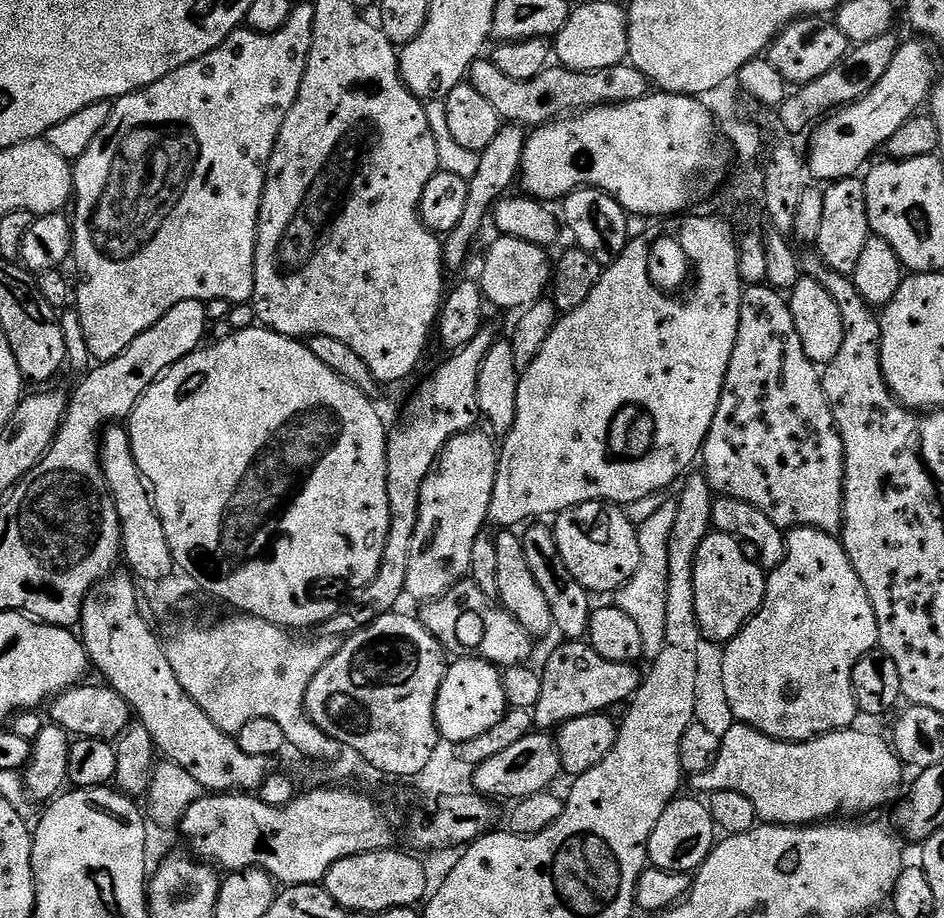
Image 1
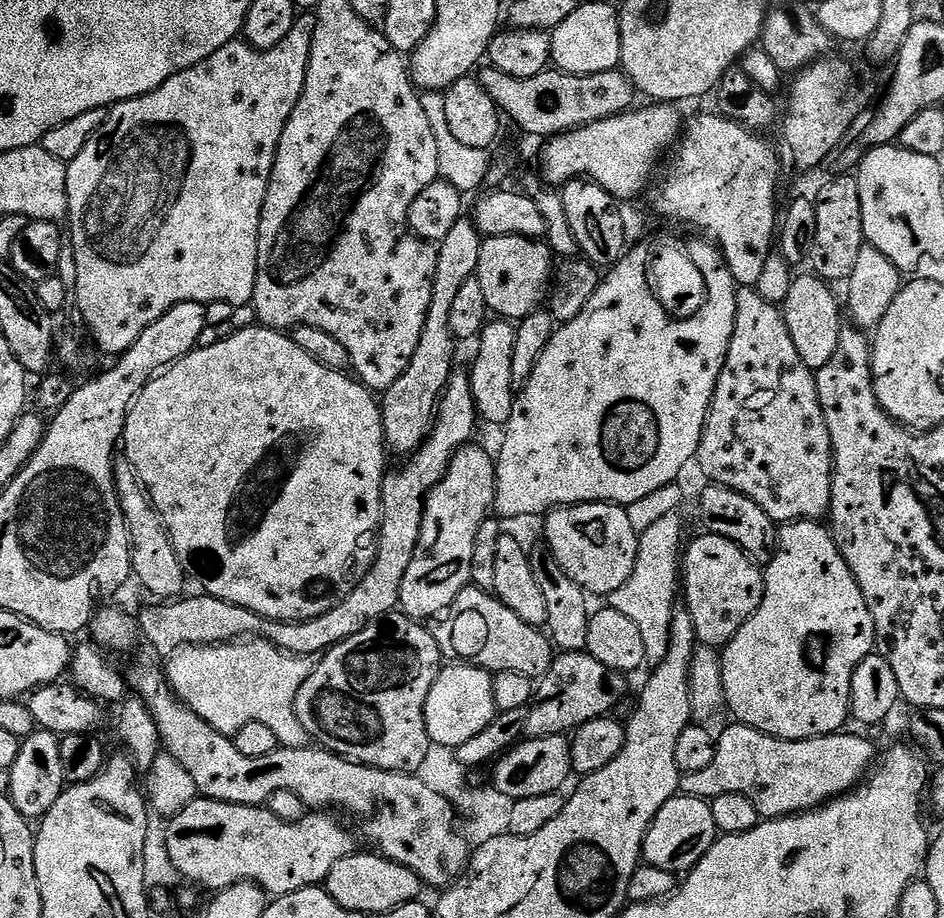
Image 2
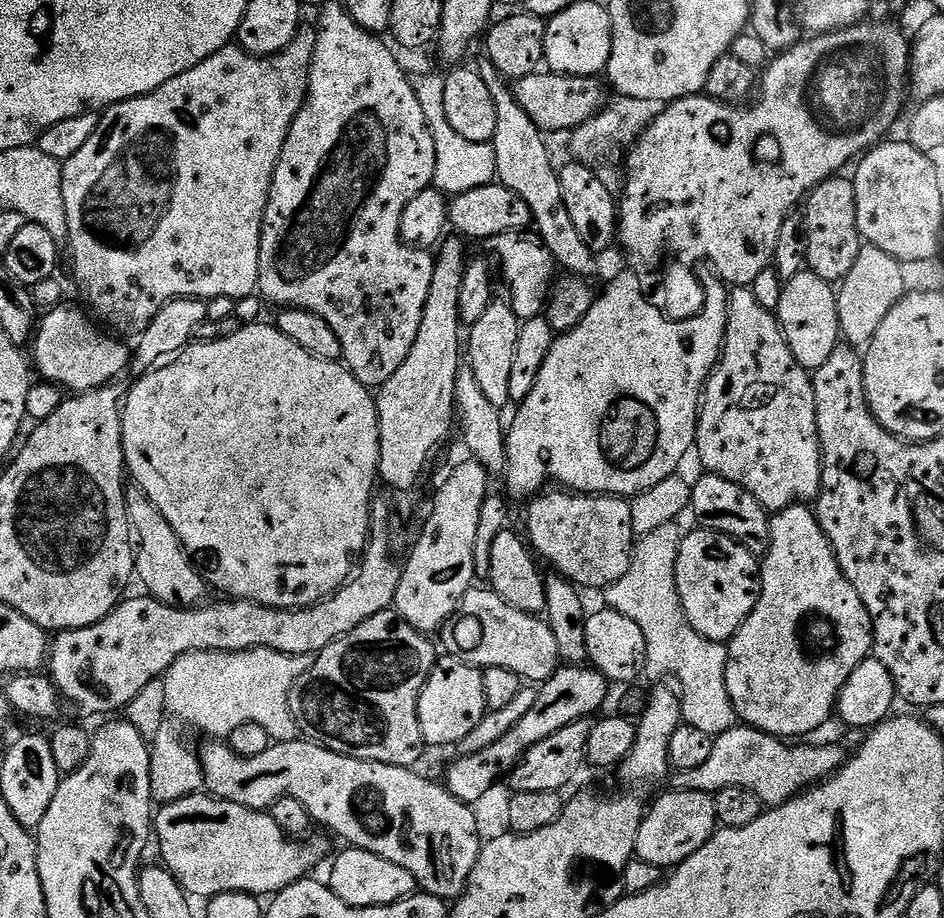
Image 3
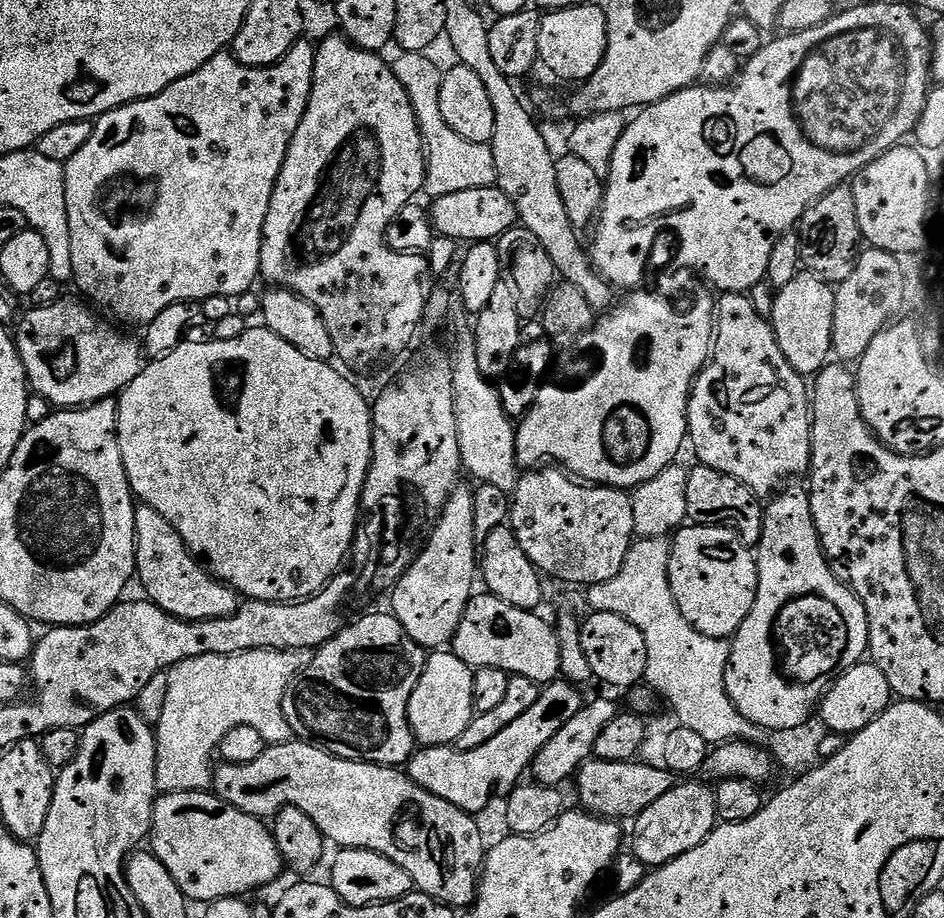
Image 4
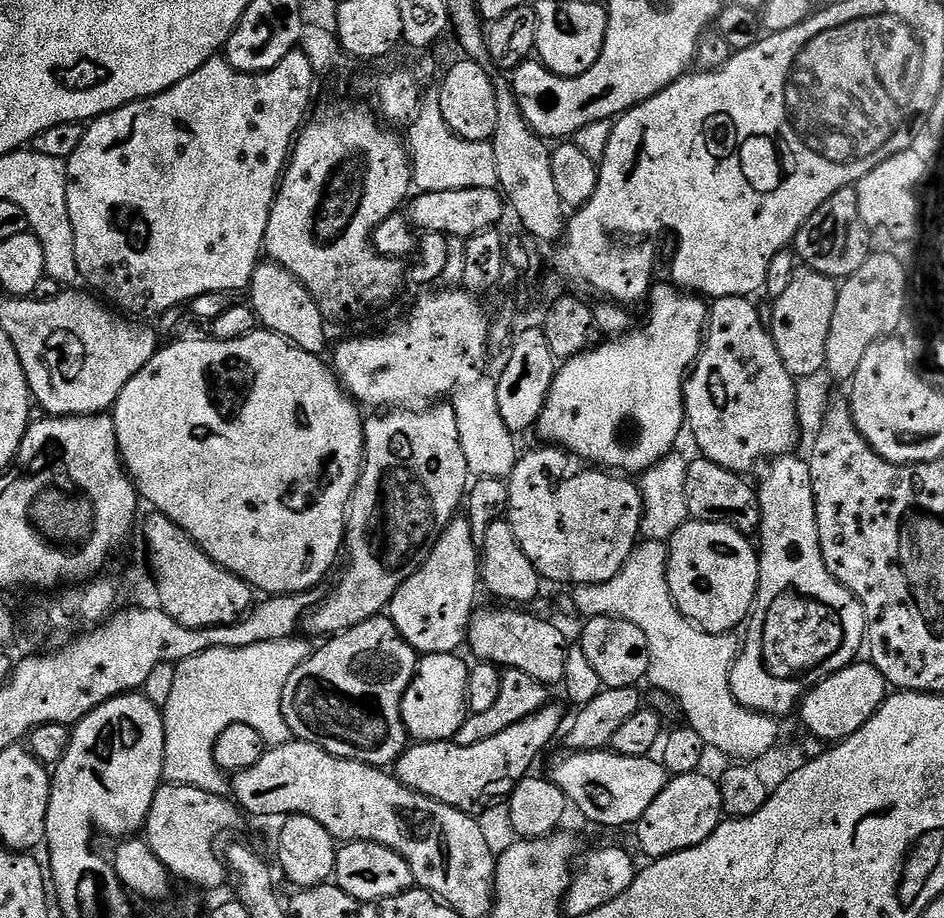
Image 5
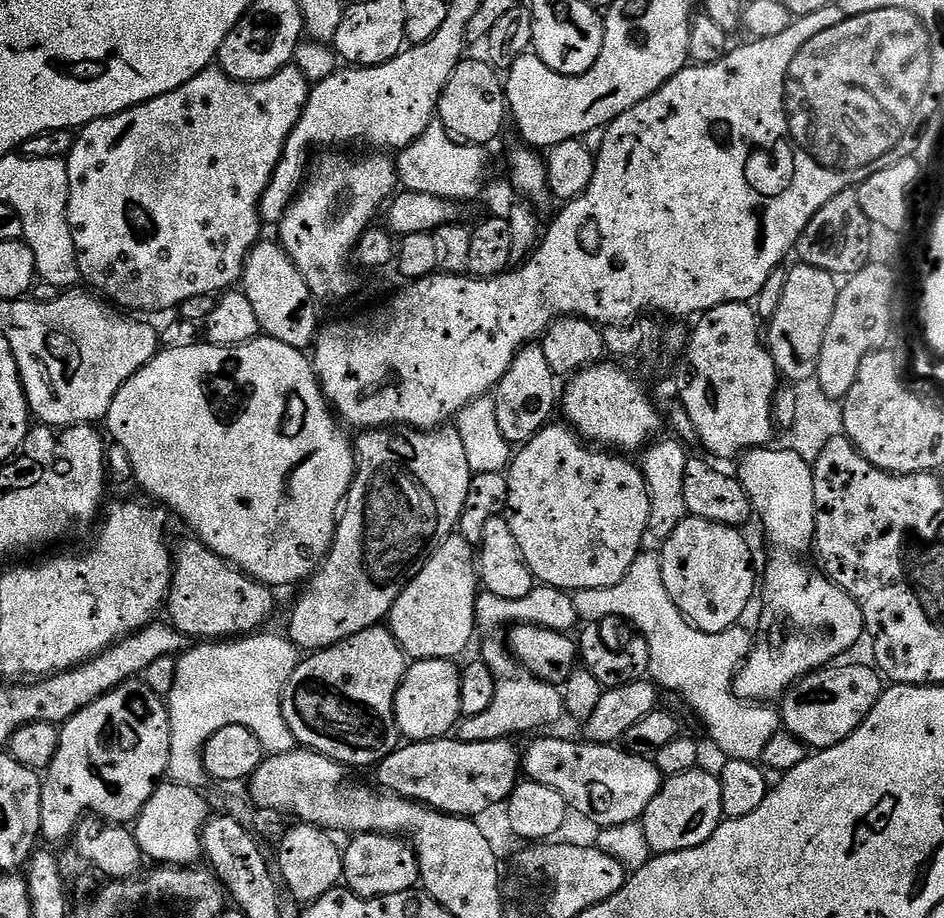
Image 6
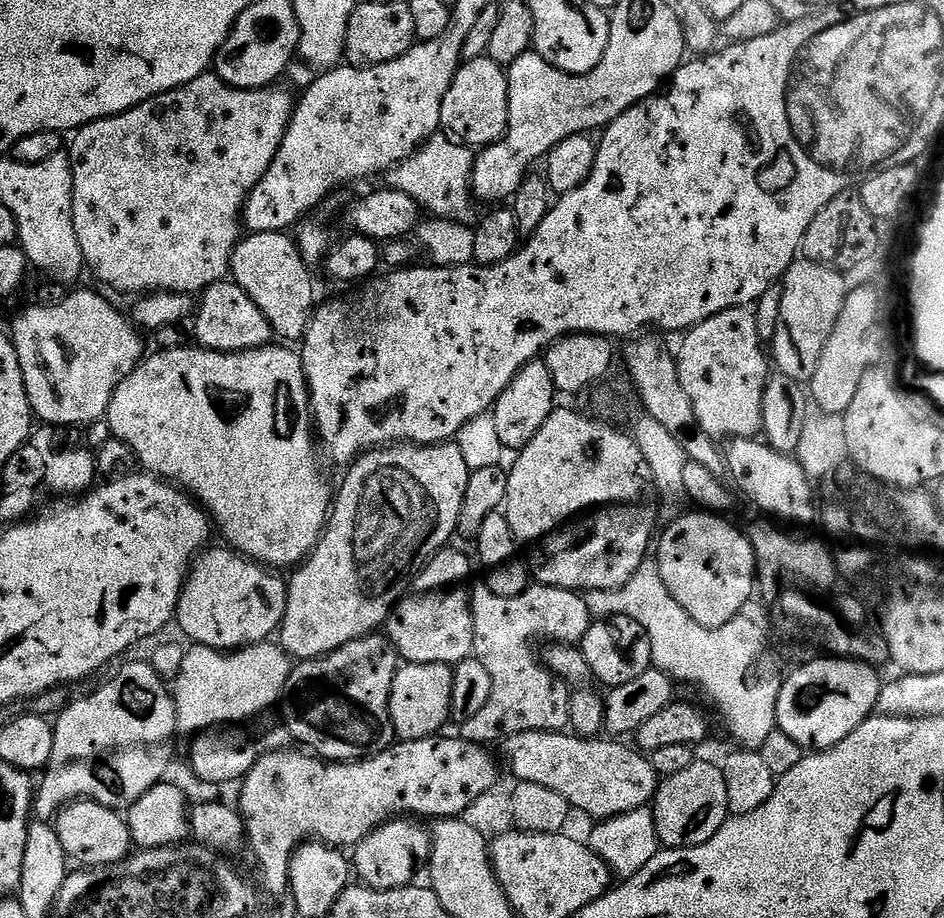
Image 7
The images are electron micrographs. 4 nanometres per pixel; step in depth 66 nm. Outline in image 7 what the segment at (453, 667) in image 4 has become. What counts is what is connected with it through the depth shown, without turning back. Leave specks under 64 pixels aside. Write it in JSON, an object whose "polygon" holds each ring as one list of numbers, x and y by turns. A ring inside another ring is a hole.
{"polygon":[[401,663,390,690,390,718,400,740,421,740,435,736,450,720,450,694,454,686,452,668,446,664]]}

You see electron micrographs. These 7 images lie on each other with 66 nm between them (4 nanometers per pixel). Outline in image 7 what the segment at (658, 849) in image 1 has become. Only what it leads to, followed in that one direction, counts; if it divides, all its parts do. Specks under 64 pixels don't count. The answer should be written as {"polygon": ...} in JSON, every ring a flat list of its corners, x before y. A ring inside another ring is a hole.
{"polygon":[[693,759,686,770,663,777,650,807,656,833,664,848,693,848,714,838,714,834,718,834,718,830,730,818,723,767,708,760]]}

